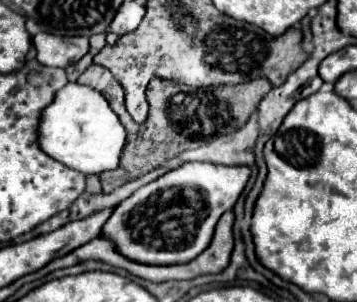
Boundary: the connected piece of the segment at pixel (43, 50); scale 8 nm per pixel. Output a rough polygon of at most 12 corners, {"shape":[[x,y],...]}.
{"shape":[[33,36],[37,60],[65,68],[89,50],[85,36]]}

